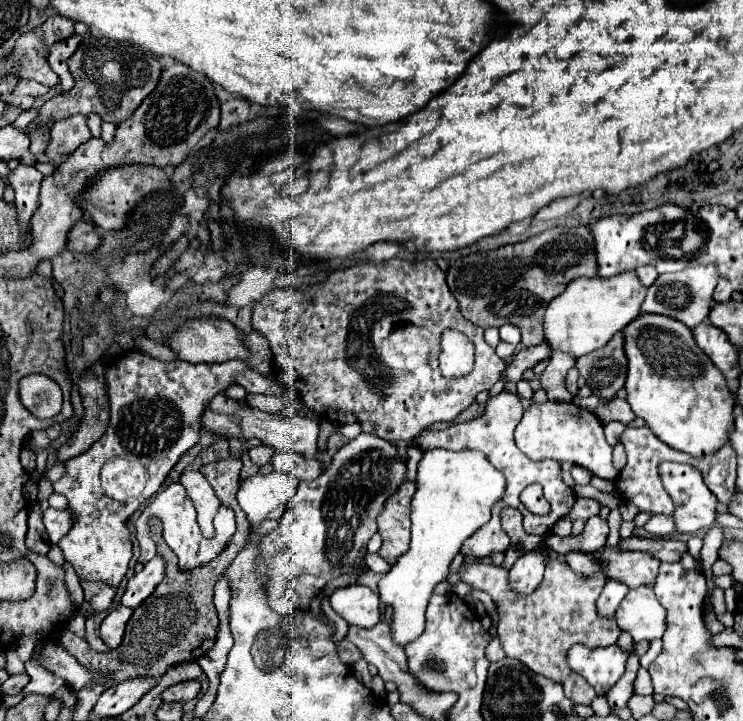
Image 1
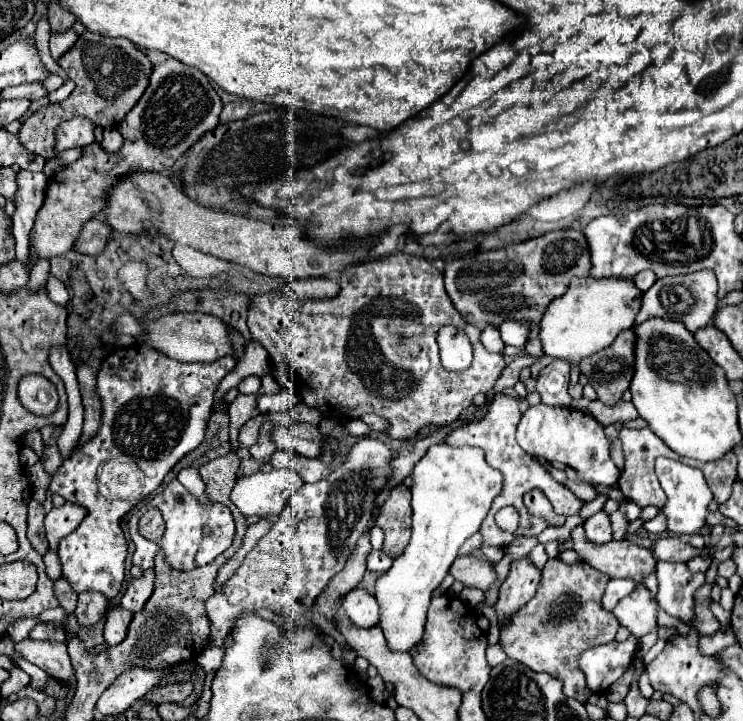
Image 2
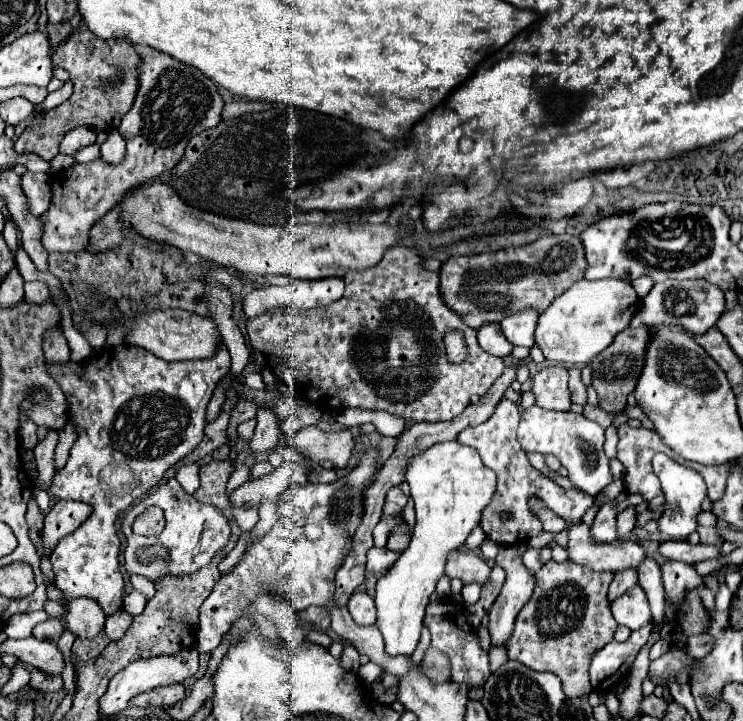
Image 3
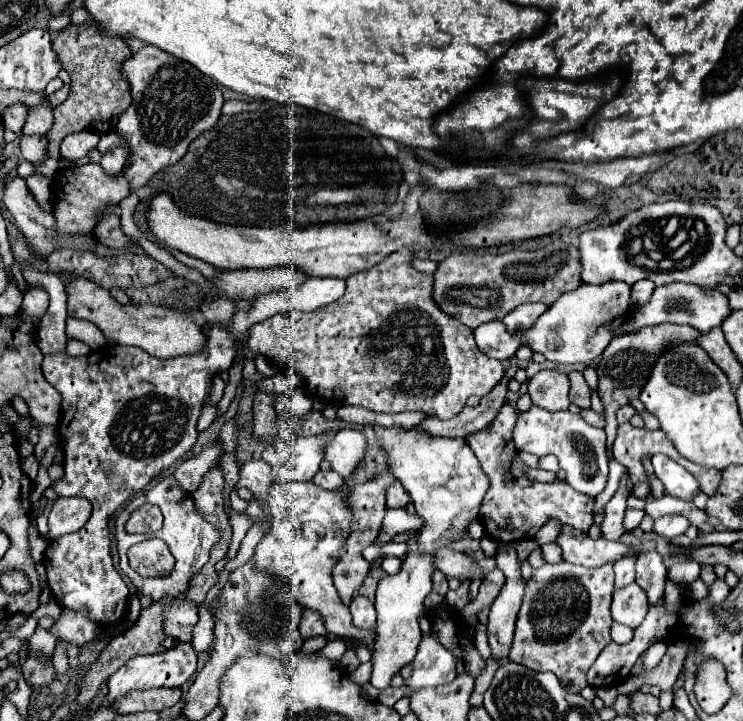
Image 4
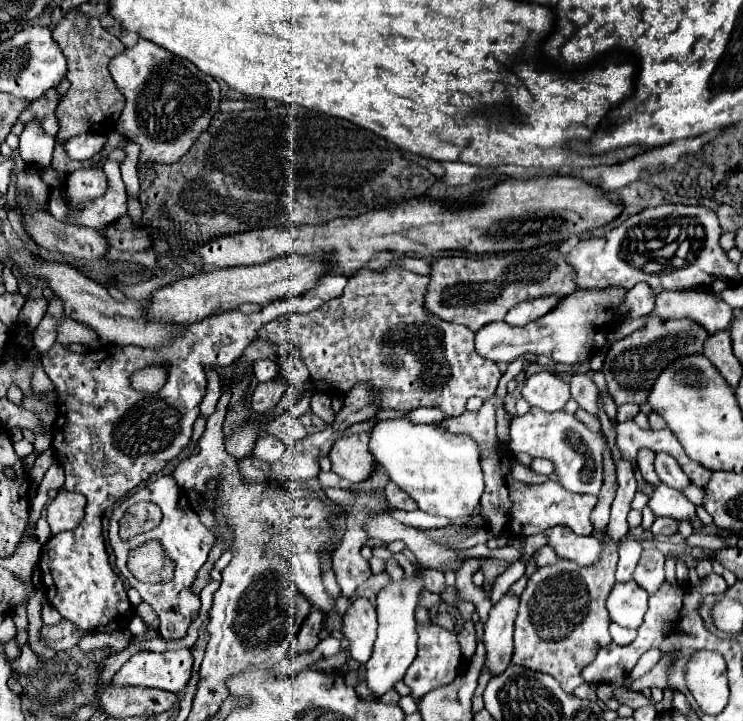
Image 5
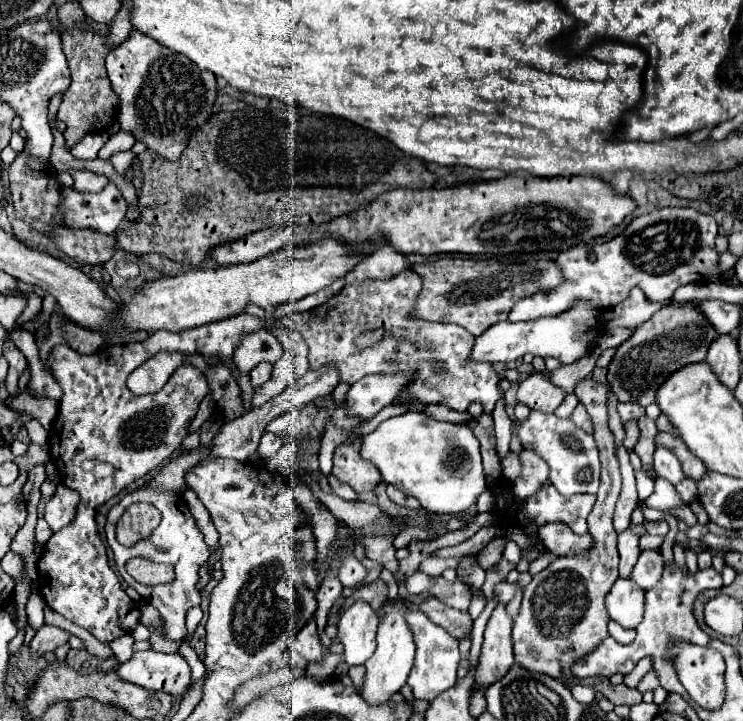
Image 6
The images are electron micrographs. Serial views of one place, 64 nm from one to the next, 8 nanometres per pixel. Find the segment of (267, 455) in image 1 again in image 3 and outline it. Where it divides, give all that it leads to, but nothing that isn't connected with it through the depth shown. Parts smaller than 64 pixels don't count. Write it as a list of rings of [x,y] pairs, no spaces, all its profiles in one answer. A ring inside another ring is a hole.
[[[260,406],[256,420],[258,420],[258,424],[256,424],[256,430],[254,430],[254,438],[250,442],[252,452],[262,454],[262,452],[274,450],[276,444],[278,444],[278,436],[280,436],[278,418],[274,416],[274,412]]]

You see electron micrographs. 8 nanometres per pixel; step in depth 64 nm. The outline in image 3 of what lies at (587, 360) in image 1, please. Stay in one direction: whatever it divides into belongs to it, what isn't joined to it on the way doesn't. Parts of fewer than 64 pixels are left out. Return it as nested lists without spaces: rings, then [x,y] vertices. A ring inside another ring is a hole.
[[[646,326],[644,328],[626,328],[624,332],[616,334],[616,340],[588,364],[592,368],[592,386],[598,392],[598,402],[606,412],[618,412],[626,406],[626,398],[634,390],[636,380],[640,376],[646,342],[648,342]]]

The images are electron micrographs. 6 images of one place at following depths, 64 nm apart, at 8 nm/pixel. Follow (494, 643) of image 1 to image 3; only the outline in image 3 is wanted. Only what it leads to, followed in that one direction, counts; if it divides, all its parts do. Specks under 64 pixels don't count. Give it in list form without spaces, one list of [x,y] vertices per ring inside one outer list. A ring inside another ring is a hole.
[[[490,646],[488,656],[490,656],[490,670],[492,670],[492,672],[494,672],[500,664],[504,664],[504,662],[508,660],[506,650],[504,650],[504,648],[496,648],[496,646]]]

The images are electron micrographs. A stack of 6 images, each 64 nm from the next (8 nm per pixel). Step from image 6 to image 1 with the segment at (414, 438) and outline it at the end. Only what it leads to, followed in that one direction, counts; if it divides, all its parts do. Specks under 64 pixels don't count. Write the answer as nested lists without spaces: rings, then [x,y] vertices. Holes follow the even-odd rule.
[[[432,450],[424,452],[420,464],[418,464],[418,476],[416,476],[418,490],[412,498],[412,542],[410,550],[398,558],[398,562],[392,566],[388,574],[382,576],[378,582],[378,596],[380,600],[392,608],[392,636],[394,640],[404,646],[420,632],[424,630],[424,612],[428,598],[438,582],[442,582],[448,574],[448,566],[452,558],[460,552],[460,544],[464,538],[472,536],[480,526],[484,526],[490,520],[492,506],[504,496],[506,492],[506,480],[504,476],[484,458],[482,452],[448,452],[448,450]]]

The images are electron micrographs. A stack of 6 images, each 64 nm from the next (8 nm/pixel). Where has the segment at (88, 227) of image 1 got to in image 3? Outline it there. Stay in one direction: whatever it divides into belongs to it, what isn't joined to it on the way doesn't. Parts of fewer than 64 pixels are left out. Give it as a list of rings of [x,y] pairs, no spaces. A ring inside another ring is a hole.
[[[110,210],[104,218],[100,218],[90,228],[90,242],[88,242],[86,250],[102,252],[102,250],[118,246],[120,242],[122,242],[122,226],[118,224],[116,210]]]

